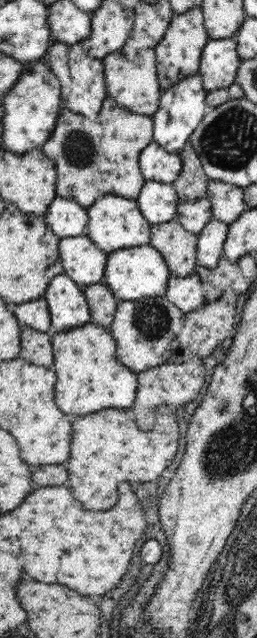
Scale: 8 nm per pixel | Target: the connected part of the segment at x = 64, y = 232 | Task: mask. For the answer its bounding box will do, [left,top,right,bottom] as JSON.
[44,196,89,239]

